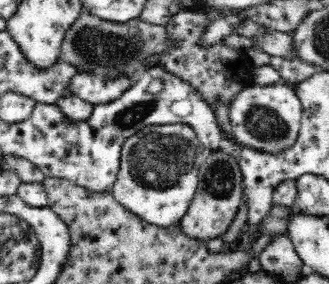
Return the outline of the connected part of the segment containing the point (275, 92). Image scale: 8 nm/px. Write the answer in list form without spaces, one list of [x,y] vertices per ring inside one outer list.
[[[285,81],[268,86],[246,86],[230,100],[228,110],[235,140],[256,150],[267,150],[272,154],[284,150],[296,142],[300,132],[303,106],[294,85]]]

